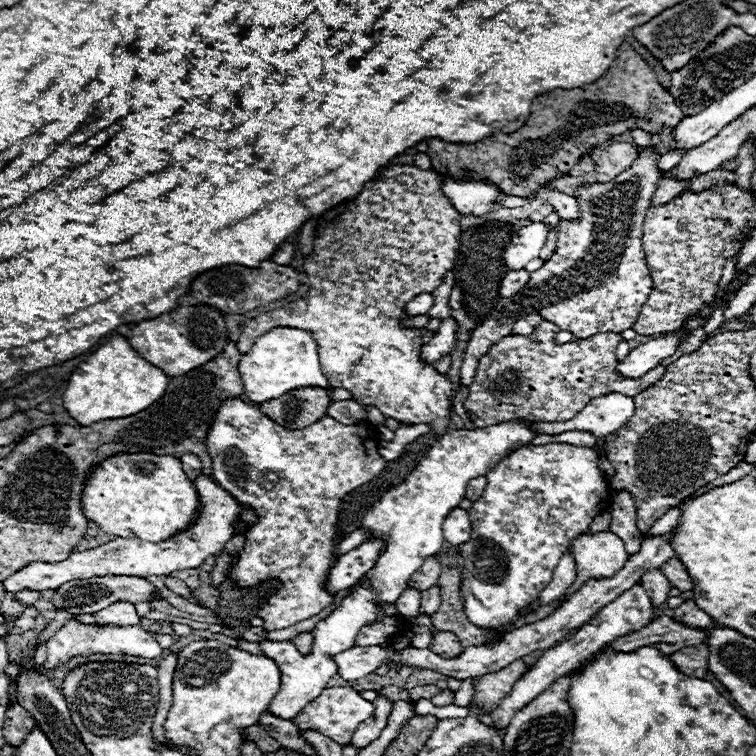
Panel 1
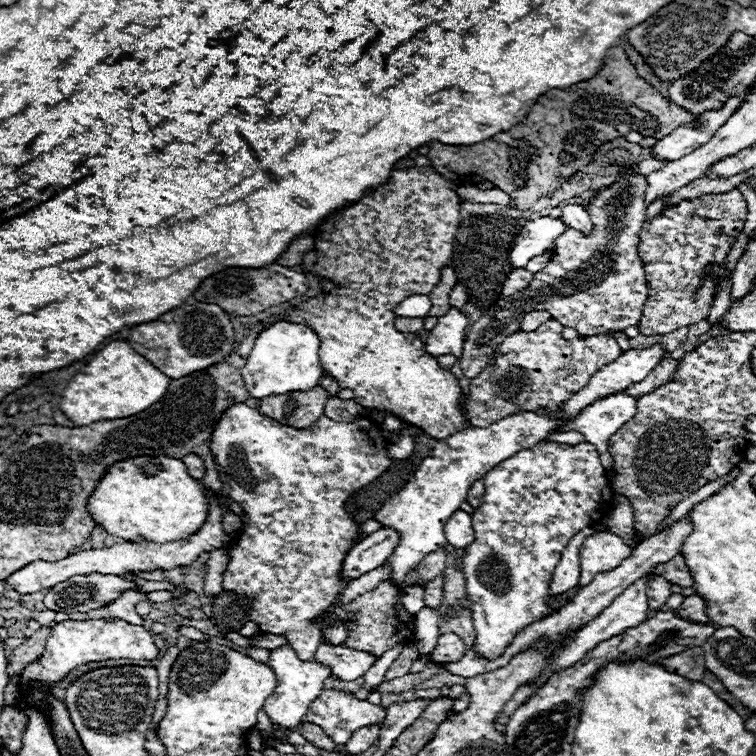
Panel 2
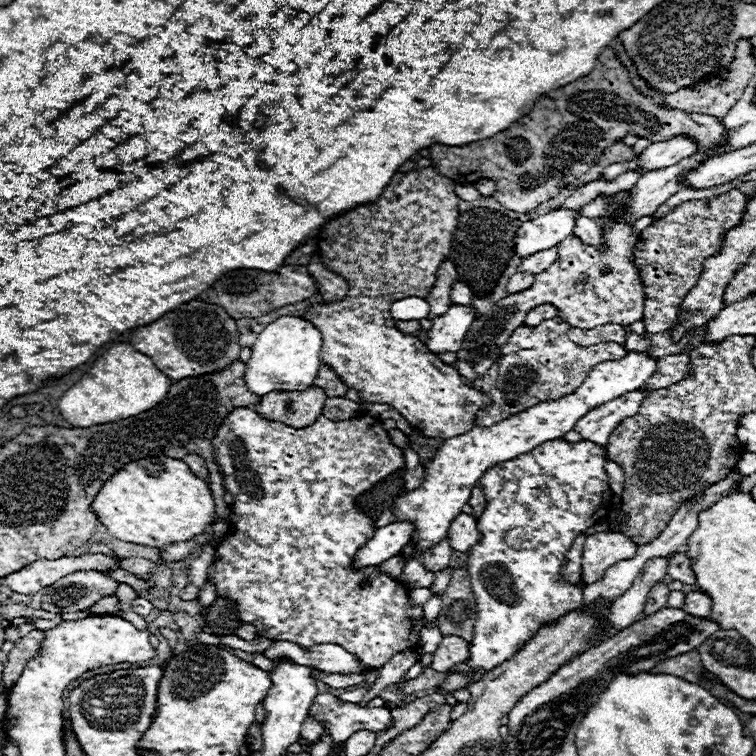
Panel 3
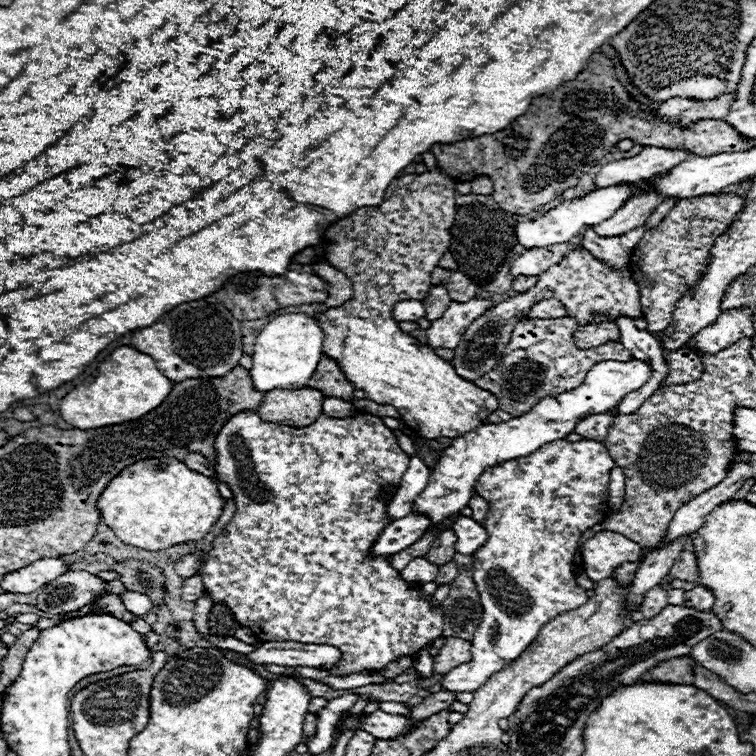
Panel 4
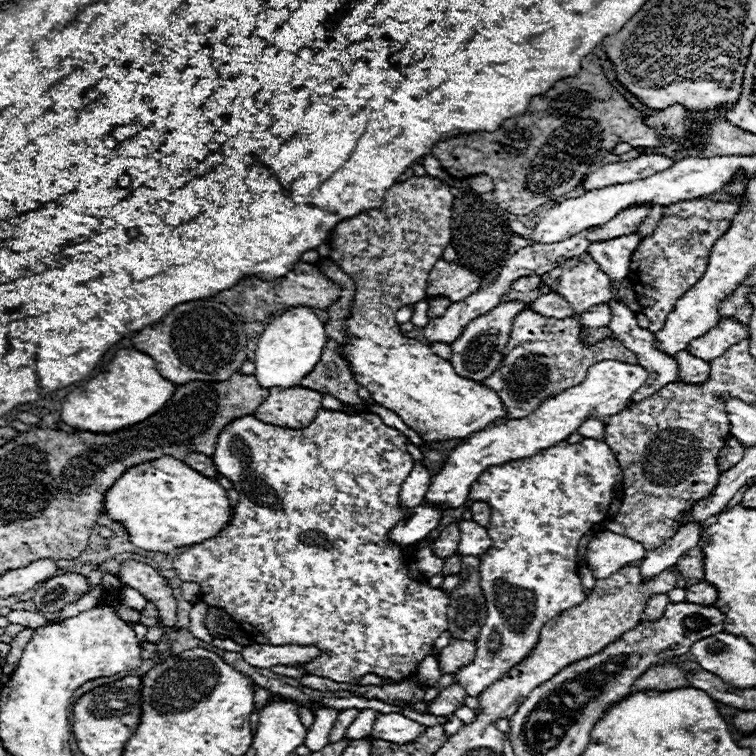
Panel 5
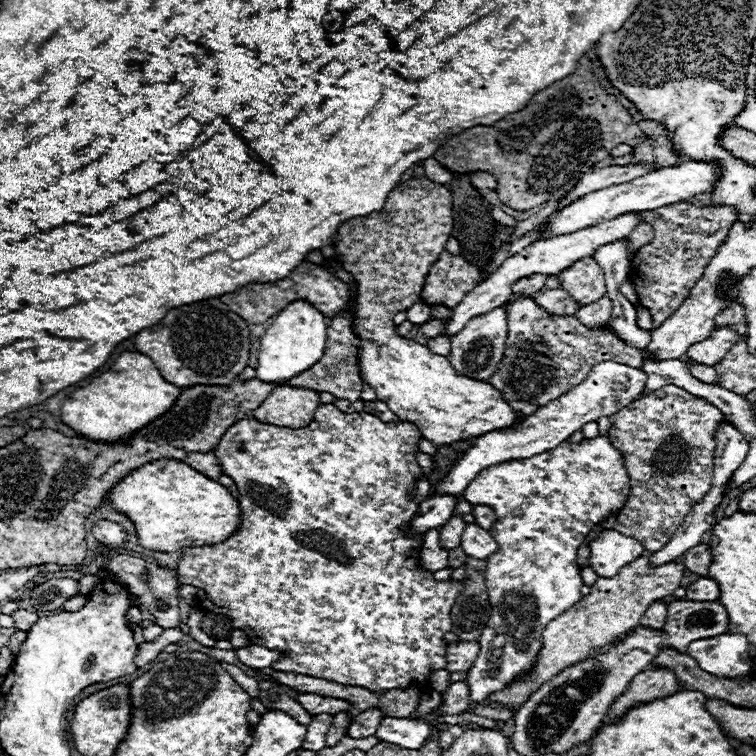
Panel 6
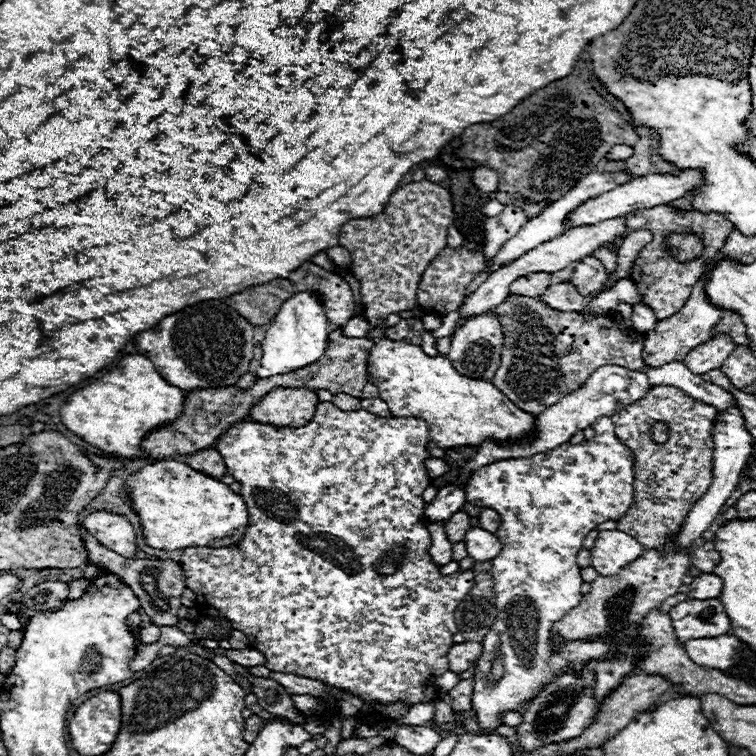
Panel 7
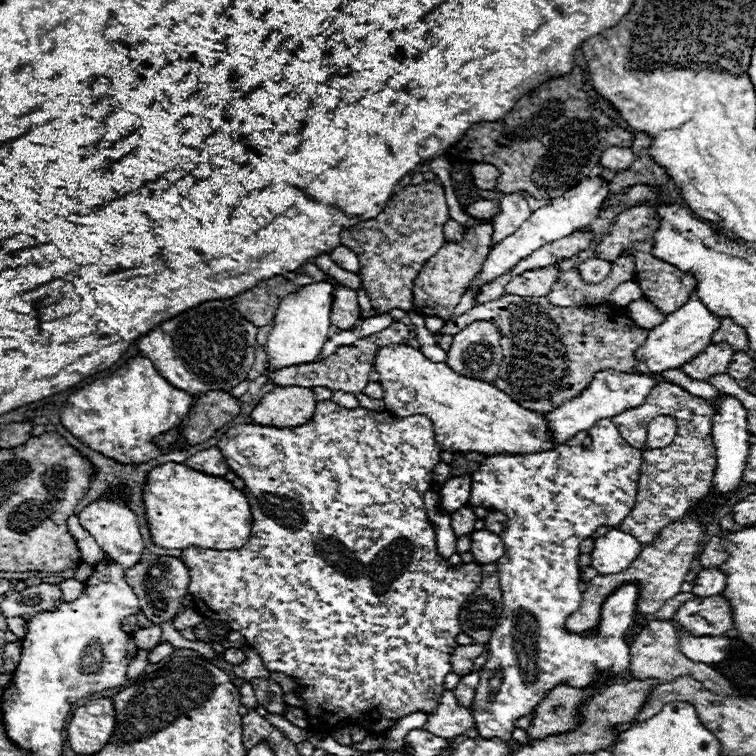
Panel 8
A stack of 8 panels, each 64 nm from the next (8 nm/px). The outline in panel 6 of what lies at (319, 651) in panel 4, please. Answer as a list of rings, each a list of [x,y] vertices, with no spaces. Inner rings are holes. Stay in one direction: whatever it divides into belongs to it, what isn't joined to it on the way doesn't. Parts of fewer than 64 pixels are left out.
[[[250,644],[246,648],[238,648],[236,656],[244,666],[258,670],[258,668],[268,668],[278,658],[278,652]]]

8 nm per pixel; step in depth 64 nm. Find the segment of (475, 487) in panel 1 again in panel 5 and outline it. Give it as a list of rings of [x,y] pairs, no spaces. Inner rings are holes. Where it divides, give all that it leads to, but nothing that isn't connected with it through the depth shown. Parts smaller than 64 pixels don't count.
[[[470,502],[468,508],[472,512],[472,520],[476,524],[488,528],[488,524],[490,524],[490,506],[486,502]]]

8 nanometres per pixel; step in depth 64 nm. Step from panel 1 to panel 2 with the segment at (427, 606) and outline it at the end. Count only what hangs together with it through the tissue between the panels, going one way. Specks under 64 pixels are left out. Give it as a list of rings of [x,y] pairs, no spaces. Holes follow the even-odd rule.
[[[436,576],[436,580],[428,582],[428,586],[424,586],[424,602],[426,606],[438,608],[438,604],[442,602],[442,586],[444,584],[444,576]]]

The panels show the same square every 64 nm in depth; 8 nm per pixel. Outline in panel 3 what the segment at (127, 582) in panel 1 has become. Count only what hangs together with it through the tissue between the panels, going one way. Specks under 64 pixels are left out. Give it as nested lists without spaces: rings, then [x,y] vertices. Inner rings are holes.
[[[74,572],[72,576],[60,578],[56,584],[50,584],[42,590],[42,602],[40,608],[52,614],[66,614],[66,612],[78,612],[90,608],[94,602],[106,596],[114,596],[118,582],[106,578],[102,572]]]

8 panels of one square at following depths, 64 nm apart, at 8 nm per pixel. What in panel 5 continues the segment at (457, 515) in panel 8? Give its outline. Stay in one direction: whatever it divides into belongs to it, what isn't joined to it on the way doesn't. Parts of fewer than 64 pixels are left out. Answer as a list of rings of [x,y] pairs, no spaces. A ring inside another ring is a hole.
[[[452,522],[452,524],[448,524],[448,526],[440,532],[440,536],[436,538],[436,542],[434,542],[434,552],[436,552],[438,556],[448,558],[448,556],[456,554],[458,542],[460,542],[458,522]]]

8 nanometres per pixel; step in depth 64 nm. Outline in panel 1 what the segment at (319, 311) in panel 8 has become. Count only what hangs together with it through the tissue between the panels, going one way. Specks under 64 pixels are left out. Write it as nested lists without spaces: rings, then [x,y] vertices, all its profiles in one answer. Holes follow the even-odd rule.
[[[278,326],[264,332],[254,342],[250,352],[242,356],[238,370],[244,384],[244,396],[248,396],[256,404],[278,398],[292,388],[308,388],[308,386],[330,388],[318,364],[316,340],[310,336],[310,332],[300,330],[300,328]]]

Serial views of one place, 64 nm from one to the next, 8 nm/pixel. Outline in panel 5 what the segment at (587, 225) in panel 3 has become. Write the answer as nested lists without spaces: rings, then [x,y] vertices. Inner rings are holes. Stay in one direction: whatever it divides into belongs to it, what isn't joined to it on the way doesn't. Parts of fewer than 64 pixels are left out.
[[[628,234],[624,238],[620,236],[616,240],[592,244],[588,254],[608,274],[608,278],[612,280],[612,286],[620,286],[620,282],[628,276],[630,258],[632,258],[632,252],[636,250],[638,242],[640,242],[640,238],[636,234]]]

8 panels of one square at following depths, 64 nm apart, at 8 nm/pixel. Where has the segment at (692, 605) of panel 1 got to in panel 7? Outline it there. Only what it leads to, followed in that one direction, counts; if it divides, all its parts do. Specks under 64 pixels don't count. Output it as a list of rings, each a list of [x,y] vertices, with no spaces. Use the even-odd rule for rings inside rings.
[[[700,574],[694,578],[694,582],[688,586],[688,596],[698,598],[698,600],[708,600],[708,598],[718,598],[722,592],[722,578],[716,574]]]

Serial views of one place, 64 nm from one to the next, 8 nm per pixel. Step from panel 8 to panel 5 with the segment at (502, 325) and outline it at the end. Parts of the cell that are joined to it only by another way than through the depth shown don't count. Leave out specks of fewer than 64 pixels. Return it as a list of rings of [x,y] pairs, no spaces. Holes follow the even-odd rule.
[[[530,306],[524,308],[524,312],[516,314],[514,318],[514,324],[512,324],[512,334],[510,334],[510,340],[504,348],[504,352],[508,354],[512,348],[520,346],[522,342],[542,342],[542,362],[532,362],[532,358],[528,356],[520,356],[522,362],[526,362],[526,372],[538,372],[536,376],[526,376],[530,378],[530,384],[508,384],[508,370],[504,370],[502,366],[492,374],[488,376],[482,384],[496,390],[498,396],[502,398],[506,410],[508,410],[508,418],[524,418],[528,414],[532,414],[544,400],[572,388],[572,386],[578,386],[580,382],[584,382],[586,378],[586,372],[592,364],[596,362],[602,362],[602,360],[620,360],[620,362],[630,362],[630,364],[638,364],[638,358],[632,350],[628,350],[620,340],[616,338],[604,338],[596,344],[590,344],[586,346],[582,342],[582,326],[578,320],[574,318],[548,318],[548,316],[542,316],[538,312],[534,312]]]

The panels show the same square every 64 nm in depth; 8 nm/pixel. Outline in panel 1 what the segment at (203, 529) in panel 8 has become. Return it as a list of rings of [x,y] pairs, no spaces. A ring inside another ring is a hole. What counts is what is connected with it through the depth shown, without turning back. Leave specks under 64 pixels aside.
[[[118,454],[104,460],[86,480],[82,508],[88,520],[96,522],[106,534],[120,538],[142,538],[160,542],[184,532],[200,512],[196,486],[174,456],[156,454]]]

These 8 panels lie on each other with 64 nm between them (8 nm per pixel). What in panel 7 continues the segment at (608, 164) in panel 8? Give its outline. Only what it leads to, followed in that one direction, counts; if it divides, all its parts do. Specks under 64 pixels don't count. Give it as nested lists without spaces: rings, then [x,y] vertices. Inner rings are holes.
[[[624,144],[614,146],[608,152],[608,160],[628,160],[630,156],[632,156],[632,148],[630,146],[624,146]]]

